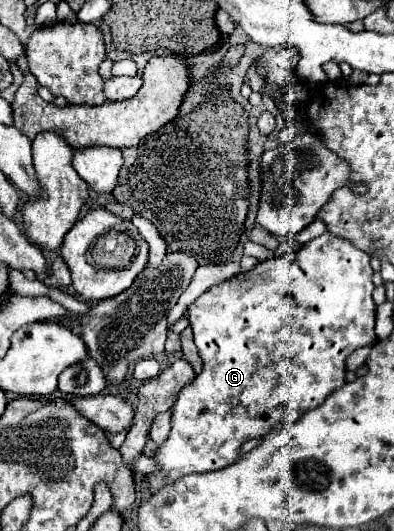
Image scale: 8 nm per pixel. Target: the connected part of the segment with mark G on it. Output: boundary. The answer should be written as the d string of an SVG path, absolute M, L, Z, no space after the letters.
M324 233L322 237L316 237L314 241L302 245L302 249L282 255L282 257L272 257L268 261L256 263L254 269L250 269L248 273L238 273L232 279L226 279L218 285L212 285L208 291L204 291L190 307L188 307L188 321L190 327L194 331L194 343L200 351L200 357L204 361L204 369L202 373L190 383L186 385L178 399L176 405L172 407L172 431L168 435L168 439L164 441L164 445L158 447L154 459L162 465L162 471L158 475L148 477L150 481L150 491L156 493L162 485L166 483L174 483L176 479L190 475L190 473L206 473L206 471L218 471L224 469L228 465L232 465L236 459L240 459L240 447L244 441L250 439L260 439L264 435L268 435L272 429L276 429L278 425L292 425L294 421L298 421L300 413L296 411L310 411L316 409L318 405L322 405L322 401L326 401L326 397L330 397L330 393L334 393L334 389L340 389L346 383L346 357L350 353L354 353L360 347L366 345L374 345L376 333L374 333L374 321L376 321L376 303L372 301L372 267L370 267L370 255L364 253L362 249L358 249L350 239L346 237L338 237L332 233Z

